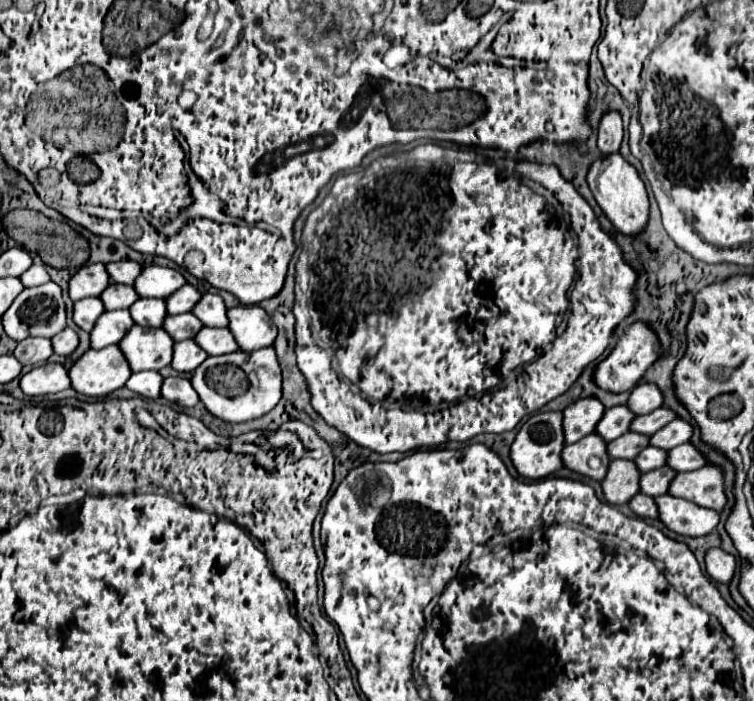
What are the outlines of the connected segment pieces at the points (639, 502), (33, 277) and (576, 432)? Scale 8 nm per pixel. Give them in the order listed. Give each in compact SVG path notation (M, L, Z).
M638 493L636 497L632 497L630 501L630 509L642 517L642 519L658 519L658 507L654 505L654 497L648 497L644 493Z
M32 265L26 273L20 275L20 281L24 287L38 287L38 285L44 285L50 281L50 275L46 271L44 265Z
M578 399L564 409L564 435L566 445L580 441L596 429L596 423L604 415L604 405L598 399Z

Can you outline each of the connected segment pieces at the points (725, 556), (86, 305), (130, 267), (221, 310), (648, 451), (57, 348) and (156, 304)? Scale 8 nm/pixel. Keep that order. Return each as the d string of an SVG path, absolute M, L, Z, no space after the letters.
M716 547L706 553L706 571L718 583L730 583L736 571L734 555L726 553L724 549Z
M88 297L74 303L74 323L88 333L94 329L102 313L104 313L104 305L98 297Z
M118 261L118 263L108 263L106 265L112 281L124 283L124 285L134 285L136 277L142 273L142 265L136 261Z
M206 293L202 301L192 309L192 313L206 325L206 327L228 327L226 307L220 295Z
M650 445L634 459L634 463L638 465L638 469L642 473L646 473L646 471L652 471L652 469L658 469L658 467L666 465L666 459L668 459L668 451Z
M66 327L62 333L52 337L52 347L56 355L70 355L78 347L78 335L70 327Z
M138 299L130 307L130 315L136 325L144 327L162 327L164 317L168 315L162 299Z

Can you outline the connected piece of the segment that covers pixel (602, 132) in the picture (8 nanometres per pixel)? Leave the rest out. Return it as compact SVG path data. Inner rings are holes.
M610 111L602 117L598 127L598 149L602 155L612 155L620 151L622 143L622 117L616 111Z

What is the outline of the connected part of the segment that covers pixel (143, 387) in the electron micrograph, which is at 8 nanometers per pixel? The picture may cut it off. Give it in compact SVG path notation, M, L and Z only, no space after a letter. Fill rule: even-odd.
M140 371L140 373L132 373L132 377L128 379L126 387L134 393L138 393L140 397L146 399L160 399L160 387L162 387L162 375L158 371Z

